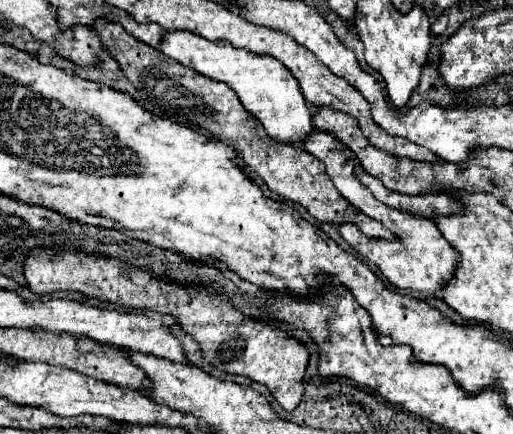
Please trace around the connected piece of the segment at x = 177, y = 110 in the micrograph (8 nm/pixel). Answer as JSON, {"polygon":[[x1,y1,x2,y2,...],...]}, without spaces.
{"polygon":[[99,19,99,23,95,23,93,27,99,31,103,43,109,47,111,55,121,65,121,71,125,73,125,77,137,89,139,103,143,109,149,109,149,105,153,105,155,115,165,117,165,119,175,121,175,123,183,123,191,129,199,129,199,131,203,129,213,139,221,141,225,145,237,147,243,161,267,183,267,187,273,193,303,205,317,221,335,223,335,225,353,223,353,225,363,227,363,231,371,237,387,239,387,241,397,239,379,221,369,219,363,213,359,213,335,189,333,181,329,179,329,175,327,175,327,171,319,159,311,159,307,163,307,151,303,151,295,145,273,141,265,133,261,121,243,109,239,97,235,95,235,91,227,83,213,81,213,79,209,79,209,77,205,77,193,69,187,69,185,65,179,65,175,59,165,57,159,49,153,49,147,43,137,41,135,37,127,35,127,31,119,23]]}

